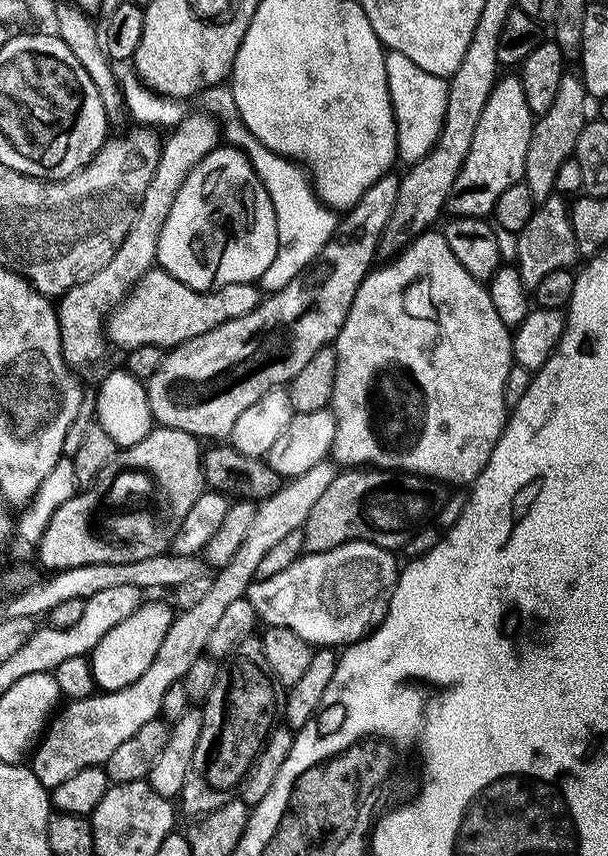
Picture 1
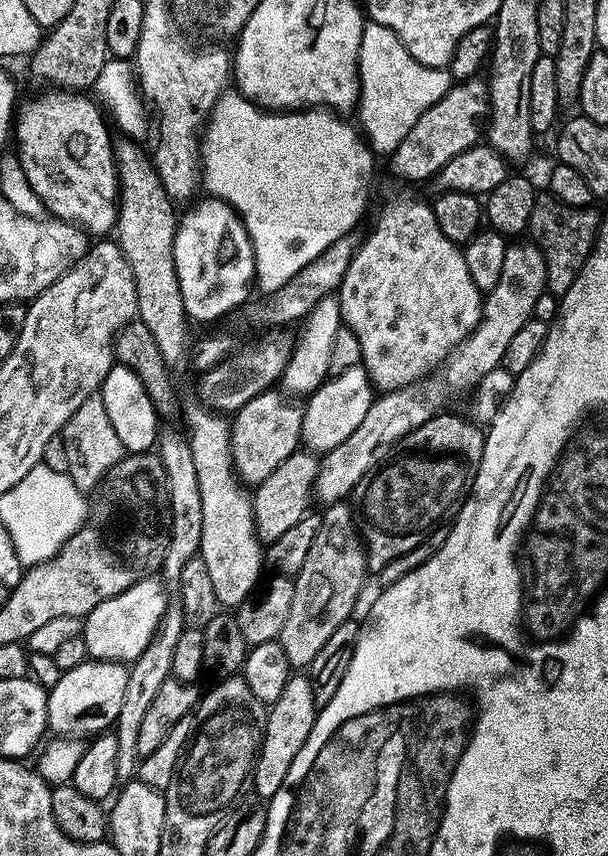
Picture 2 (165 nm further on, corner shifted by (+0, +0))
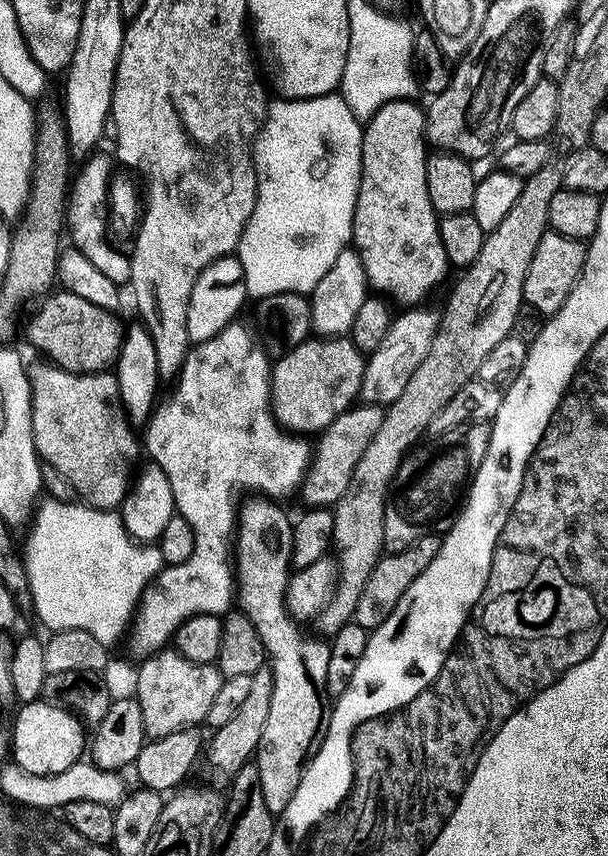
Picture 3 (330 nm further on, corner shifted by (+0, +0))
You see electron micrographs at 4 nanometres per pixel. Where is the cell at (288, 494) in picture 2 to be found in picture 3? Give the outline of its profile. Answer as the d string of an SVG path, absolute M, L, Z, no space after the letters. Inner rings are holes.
M365 403L364 408L356 406L351 411L342 413L328 429L319 437L312 458L312 468L304 480L302 497L309 509L331 509L350 490L350 482L354 478L354 470L358 470L358 462L366 450L370 450L370 442L382 430L385 409L375 404Z

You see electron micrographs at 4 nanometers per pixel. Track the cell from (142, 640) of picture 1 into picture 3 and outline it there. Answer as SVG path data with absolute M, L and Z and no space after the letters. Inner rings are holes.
M37 702L25 704L16 716L16 729L11 729L11 755L14 763L26 774L35 776L57 776L66 774L70 766L83 761L86 756L85 725L79 716L61 708L58 704Z

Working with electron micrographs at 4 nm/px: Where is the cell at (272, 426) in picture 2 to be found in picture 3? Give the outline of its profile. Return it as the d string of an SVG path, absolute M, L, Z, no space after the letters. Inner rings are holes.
M331 337L331 338L313 338L304 343L300 347L289 349L283 356L285 356L280 362L279 360L273 365L272 372L272 408L276 416L276 420L279 421L282 428L285 431L289 431L295 435L310 436L310 433L314 436L322 434L326 429L333 424L338 417L344 413L351 411L351 408L359 401L361 394L363 393L365 382L365 370L367 368L367 357L365 353L360 352L355 343L350 338L345 337Z

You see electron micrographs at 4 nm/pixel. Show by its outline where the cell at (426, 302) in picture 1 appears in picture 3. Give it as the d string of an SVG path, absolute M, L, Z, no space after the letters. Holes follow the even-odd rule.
M392 102L367 121L362 142L362 182L354 214L352 239L355 251L362 258L362 266L366 268L369 289L397 305L404 304L400 306L423 305L424 299L450 273L446 250L440 237L441 217L430 202L430 190L426 186L429 155L428 117L425 109L420 109L416 102Z

